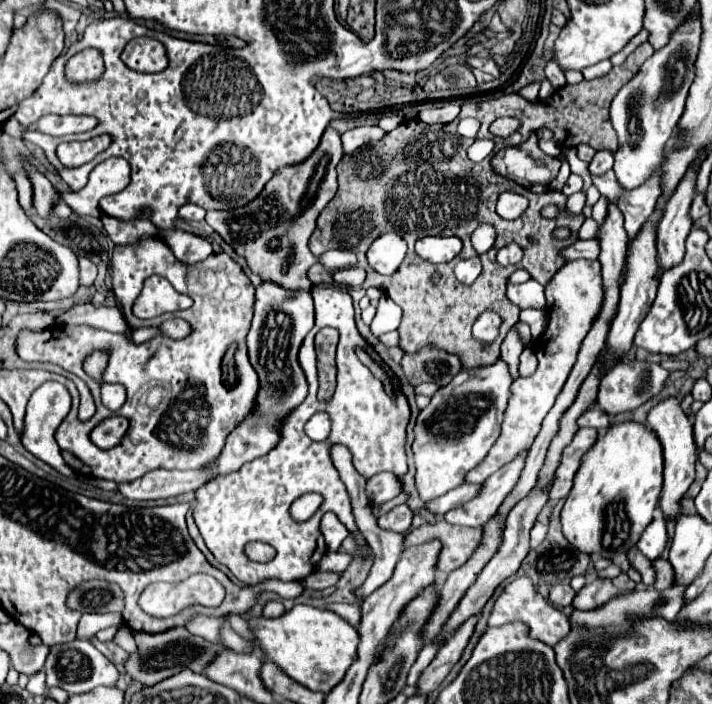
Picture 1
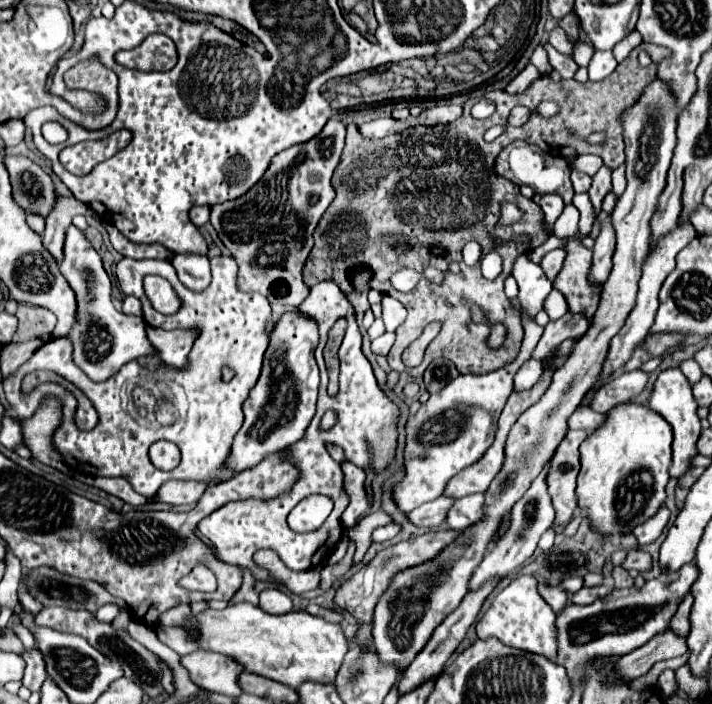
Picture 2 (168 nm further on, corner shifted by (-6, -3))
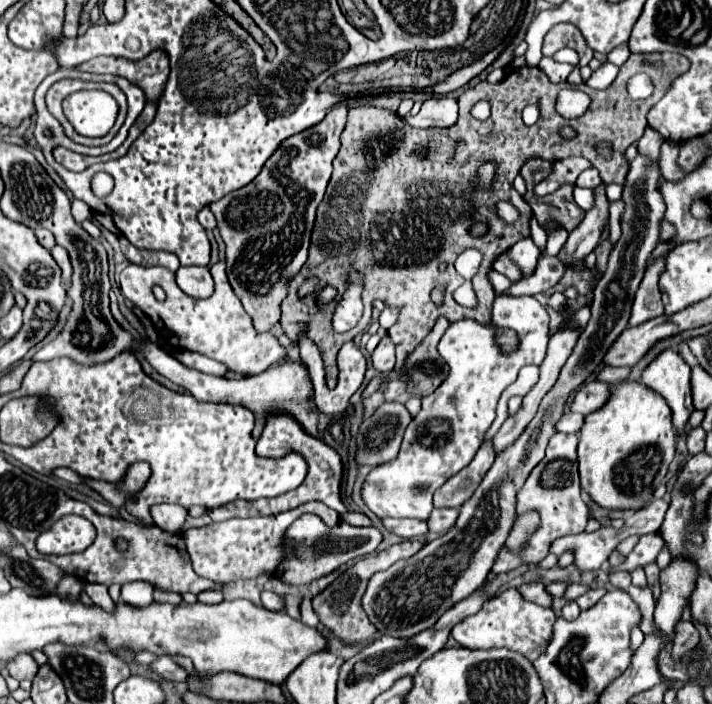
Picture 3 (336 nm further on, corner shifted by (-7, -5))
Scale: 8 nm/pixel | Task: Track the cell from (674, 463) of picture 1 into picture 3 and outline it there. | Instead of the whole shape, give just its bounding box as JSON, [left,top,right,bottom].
[642,349,694,435]

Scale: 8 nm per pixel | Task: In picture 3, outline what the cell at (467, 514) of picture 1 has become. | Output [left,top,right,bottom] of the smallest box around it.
[428,509,458,533]

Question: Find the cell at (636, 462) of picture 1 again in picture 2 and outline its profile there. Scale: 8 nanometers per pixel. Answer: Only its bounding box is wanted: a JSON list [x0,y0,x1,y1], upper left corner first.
[577,401,671,535]

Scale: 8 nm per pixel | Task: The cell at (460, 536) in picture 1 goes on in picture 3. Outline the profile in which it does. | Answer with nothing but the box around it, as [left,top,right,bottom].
[312,539,426,643]

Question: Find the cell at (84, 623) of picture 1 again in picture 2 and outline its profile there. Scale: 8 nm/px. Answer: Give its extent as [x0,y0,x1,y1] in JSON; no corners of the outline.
[95,605,119,623]

